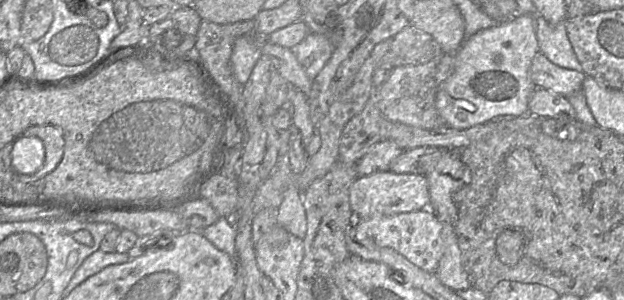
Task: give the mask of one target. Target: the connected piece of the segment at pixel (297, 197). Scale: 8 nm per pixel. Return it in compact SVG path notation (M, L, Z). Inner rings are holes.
M290 185L284 192L283 201L277 208L277 224L300 239L306 236L307 219L303 197L295 185Z

